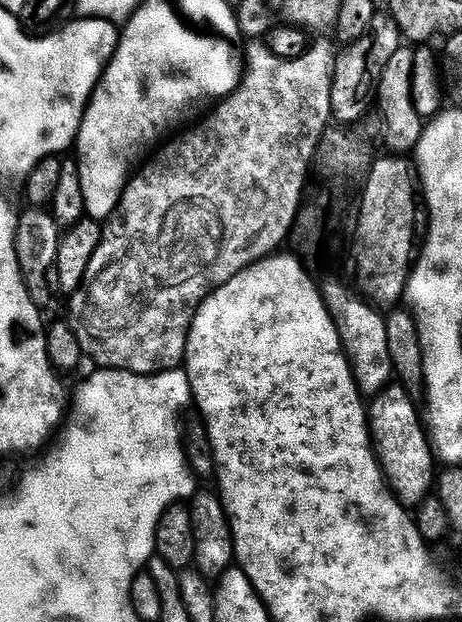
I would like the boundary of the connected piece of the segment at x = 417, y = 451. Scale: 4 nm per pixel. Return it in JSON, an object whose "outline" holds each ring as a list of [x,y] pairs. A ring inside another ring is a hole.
{"outline":[[[387,386],[373,397],[369,405],[370,438],[376,445],[378,465],[382,467],[382,475],[385,476],[390,491],[403,506],[418,506],[431,495],[435,487],[436,456],[424,424],[422,428],[421,422],[418,421],[418,412],[414,409],[415,401],[405,387],[394,387]]]}

